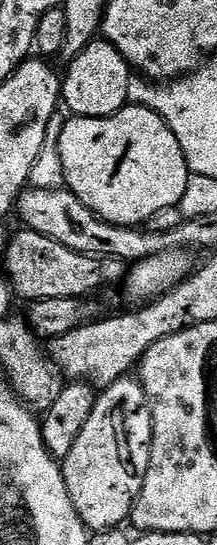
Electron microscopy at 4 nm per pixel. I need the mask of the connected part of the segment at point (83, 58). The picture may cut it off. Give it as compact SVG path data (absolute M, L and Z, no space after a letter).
M92 40L66 67L67 77L64 75L61 80L61 100L72 117L105 118L117 114L128 103L133 69L108 40Z

